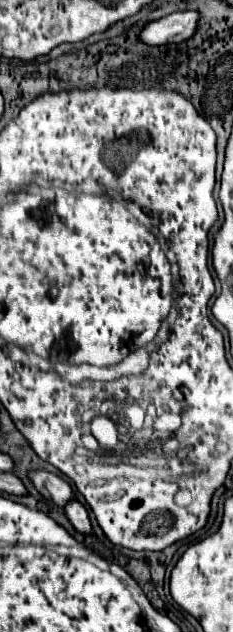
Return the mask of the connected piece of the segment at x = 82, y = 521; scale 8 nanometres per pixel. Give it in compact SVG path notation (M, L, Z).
M77 500L69 502L65 506L65 514L67 518L71 520L71 524L75 526L75 530L79 530L81 534L93 534L93 528L91 528L91 520L89 520L89 514L85 510L85 506Z

